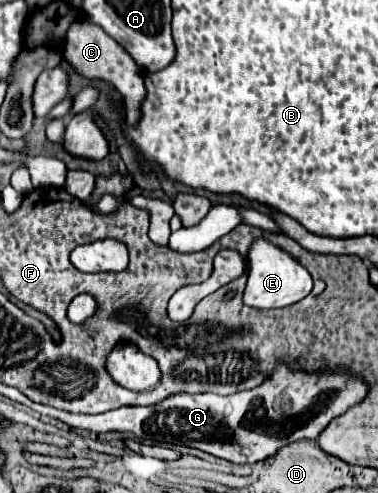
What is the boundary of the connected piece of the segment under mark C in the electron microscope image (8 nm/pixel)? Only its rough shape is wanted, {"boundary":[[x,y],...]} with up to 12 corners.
{"boundary":[[75,22],[63,46],[69,66],[105,80],[135,126],[145,98],[141,68],[97,24]]}

